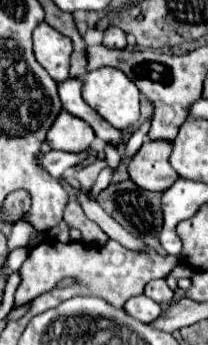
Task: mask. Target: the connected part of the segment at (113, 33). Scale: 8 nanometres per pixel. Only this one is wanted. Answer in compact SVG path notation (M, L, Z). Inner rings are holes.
M109 26L105 30L105 38L103 38L103 46L107 48L125 48L127 42L125 42L125 32L121 28L115 28L115 26Z

